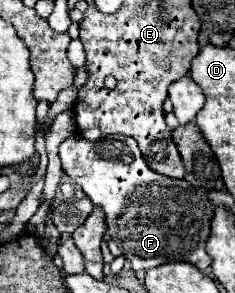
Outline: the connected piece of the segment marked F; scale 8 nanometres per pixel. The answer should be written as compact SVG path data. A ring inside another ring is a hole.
M71 135L59 145L59 157L63 171L77 185L81 185L83 193L93 201L95 207L103 209L107 231L121 249L123 257L131 263L133 271L147 271L171 261L189 261L201 271L211 265L211 257L205 251L205 243L211 231L211 217L215 215L215 205L207 197L207 191L201 187L193 187L185 179L171 179L151 171L133 137L109 135L97 143L89 143L81 137Z

